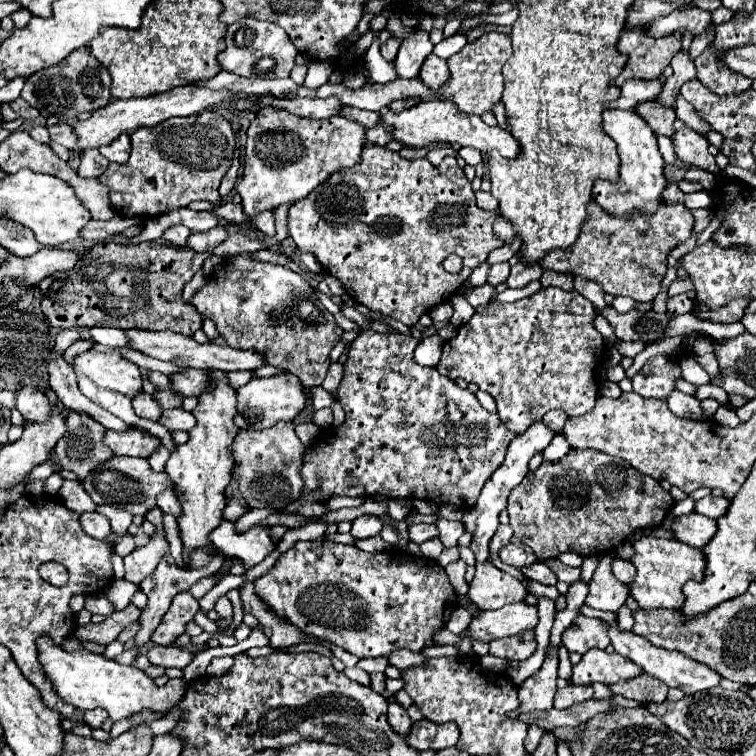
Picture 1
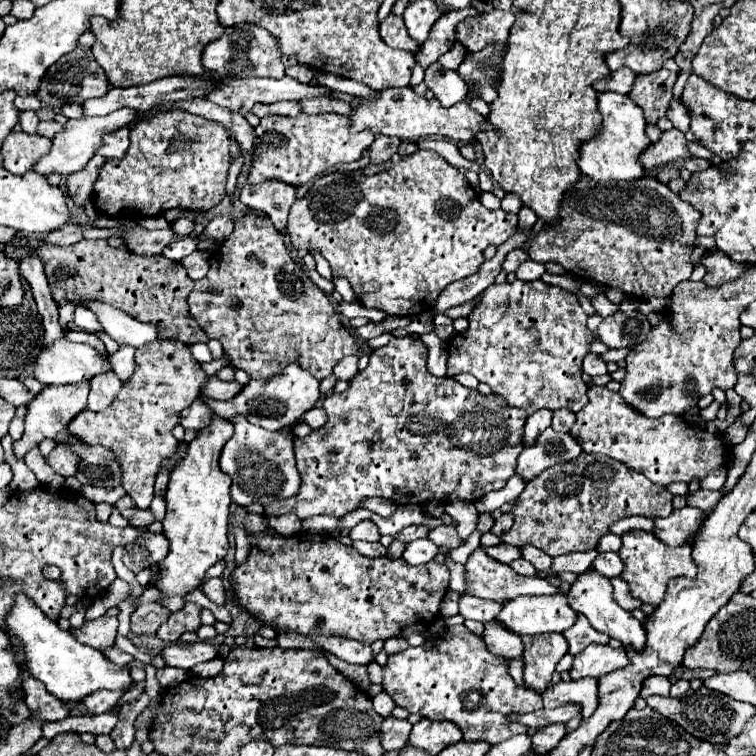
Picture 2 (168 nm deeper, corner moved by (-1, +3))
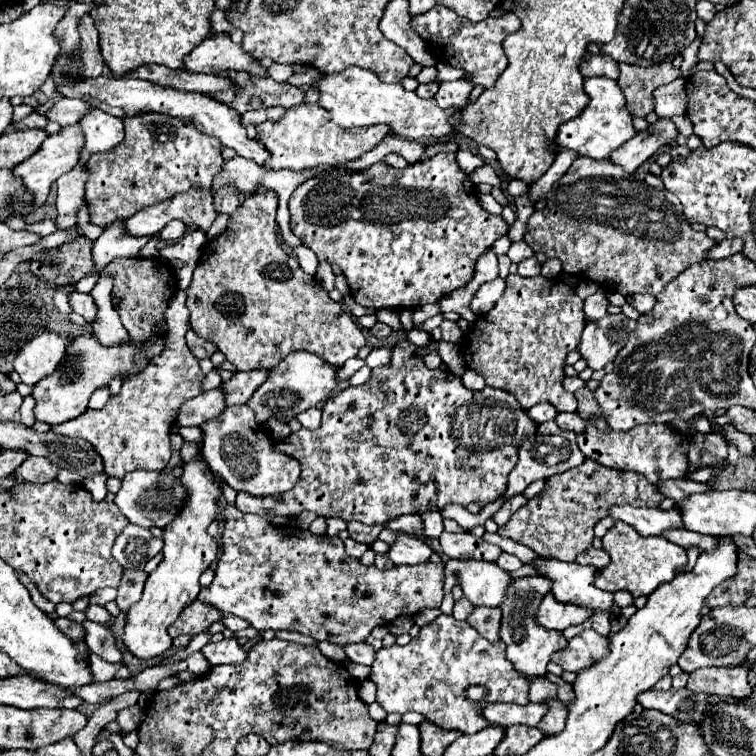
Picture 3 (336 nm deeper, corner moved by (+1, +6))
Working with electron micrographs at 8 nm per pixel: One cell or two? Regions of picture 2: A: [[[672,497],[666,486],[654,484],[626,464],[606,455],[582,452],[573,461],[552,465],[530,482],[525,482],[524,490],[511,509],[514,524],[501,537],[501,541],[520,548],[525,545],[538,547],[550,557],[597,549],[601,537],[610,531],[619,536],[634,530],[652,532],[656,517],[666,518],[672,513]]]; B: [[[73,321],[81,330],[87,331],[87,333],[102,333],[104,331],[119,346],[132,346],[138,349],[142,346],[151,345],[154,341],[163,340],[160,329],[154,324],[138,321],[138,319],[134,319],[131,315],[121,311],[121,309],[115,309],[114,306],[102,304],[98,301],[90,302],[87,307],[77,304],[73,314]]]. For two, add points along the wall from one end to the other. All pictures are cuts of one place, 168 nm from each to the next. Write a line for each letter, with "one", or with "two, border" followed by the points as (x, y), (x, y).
A: two, border (653, 520), (643, 515), (630, 515), (618, 519), (610, 527), (611, 530)
B: two, border (86, 307), (94, 314), (103, 330)

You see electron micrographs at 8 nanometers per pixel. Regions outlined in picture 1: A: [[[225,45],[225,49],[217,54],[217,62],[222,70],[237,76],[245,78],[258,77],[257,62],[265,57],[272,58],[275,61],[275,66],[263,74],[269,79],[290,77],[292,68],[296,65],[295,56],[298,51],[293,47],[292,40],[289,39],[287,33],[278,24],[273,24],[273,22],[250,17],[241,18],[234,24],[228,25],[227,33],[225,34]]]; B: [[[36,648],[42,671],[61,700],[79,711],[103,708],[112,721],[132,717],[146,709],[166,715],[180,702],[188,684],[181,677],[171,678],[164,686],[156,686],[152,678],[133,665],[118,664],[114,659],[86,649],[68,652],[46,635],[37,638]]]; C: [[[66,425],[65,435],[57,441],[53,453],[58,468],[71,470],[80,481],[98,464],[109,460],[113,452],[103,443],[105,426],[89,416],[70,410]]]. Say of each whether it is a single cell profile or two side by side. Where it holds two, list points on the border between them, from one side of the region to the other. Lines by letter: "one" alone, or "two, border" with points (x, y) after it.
A: one
B: one
C: one

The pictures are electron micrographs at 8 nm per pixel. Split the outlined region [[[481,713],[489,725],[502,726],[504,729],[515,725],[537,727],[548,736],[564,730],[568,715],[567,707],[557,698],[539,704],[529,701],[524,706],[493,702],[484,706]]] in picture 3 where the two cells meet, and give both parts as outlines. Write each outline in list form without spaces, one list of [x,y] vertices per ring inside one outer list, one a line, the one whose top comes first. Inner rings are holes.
[[[551,698],[543,702],[548,706],[548,711],[544,714],[543,718],[540,719],[539,725],[537,728],[546,733],[548,736],[551,734],[558,734],[561,730],[564,730],[564,725],[567,720],[567,707],[557,700],[557,698]]]
[[[529,701],[528,704],[519,706],[514,703],[493,702],[484,706],[481,713],[489,725],[506,729],[515,725],[537,727],[547,711],[548,706],[543,703],[534,704]]]

